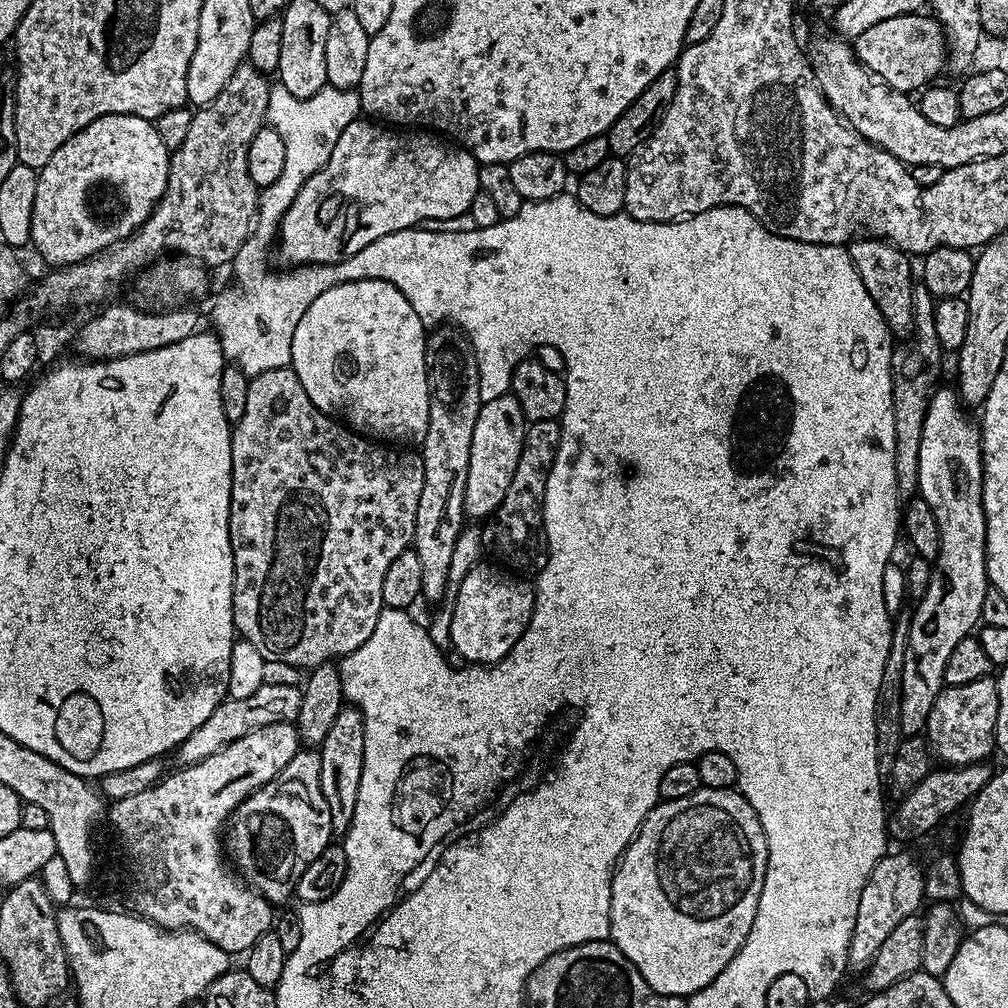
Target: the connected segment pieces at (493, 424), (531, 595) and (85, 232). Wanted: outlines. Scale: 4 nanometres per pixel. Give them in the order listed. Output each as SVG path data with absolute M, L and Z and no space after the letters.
M509 394L481 403L478 422L474 422L474 434L470 438L470 466L466 470L464 499L465 517L472 519L473 516L476 522L483 521L491 516L502 498L506 498L510 478L514 478L514 470L518 470L518 454L522 454L525 431L524 411L522 406L518 406L518 398Z
M496 562L476 564L460 587L455 589L452 617L448 620L448 636L461 656L472 666L497 664L522 638L536 605L536 589L531 579Z
M114 114L90 122L78 134L54 150L54 158L39 169L34 190L34 210L30 218L30 244L48 263L63 266L83 262L106 250L119 240L127 240L146 222L154 206L162 198L168 181L170 149L158 138L158 130L151 120L137 116Z

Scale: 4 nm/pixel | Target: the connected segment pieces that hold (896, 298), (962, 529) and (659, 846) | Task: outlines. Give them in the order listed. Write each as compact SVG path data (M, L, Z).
M879 238L853 239L847 245L847 250L862 278L862 286L866 286L866 294L874 298L874 306L878 306L882 318L888 323L889 333L897 337L900 335L900 338L907 337L912 330L916 293L914 283L912 284L912 264L908 261L911 260L909 253Z
M937 387L928 403L926 422L922 424L922 446L919 447L918 456L918 495L930 502L930 510L934 510L934 518L938 518L940 549L932 564L930 586L926 586L926 594L919 597L917 604L920 605L917 606L916 613L911 613L910 616L900 699L902 734L906 738L919 736L927 729L930 710L934 710L938 694L946 687L946 661L950 659L954 646L958 646L962 638L973 635L974 629L981 623L982 598L986 598L986 590L990 587L986 570L986 514L982 502L984 468L981 429L975 419L972 421L968 417L969 409L962 403L959 391L955 387L944 387Z
M703 786L690 798L678 798L677 800L665 800L657 803L656 809L644 820L644 825L636 833L628 849L620 858L620 863L616 866L616 871L612 874L612 897L610 898L610 918L612 919L612 935L610 937L613 944L634 962L638 974L646 978L646 982L658 994L663 996L683 996L685 998L693 996L698 990L710 986L718 974L738 954L742 942L746 942L746 934L750 934L752 923L758 910L758 898L762 894L764 885L764 875L768 865L768 843L766 834L760 825L758 814L746 802L746 798L740 795L739 791L731 788L708 789Z

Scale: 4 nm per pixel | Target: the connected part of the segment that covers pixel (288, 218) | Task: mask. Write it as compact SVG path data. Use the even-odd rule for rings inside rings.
M357 118L342 130L342 138L338 138L338 146L334 146L326 166L311 176L290 202L290 210L280 219L274 256L284 266L337 264L386 234L432 222L428 220L463 217L480 192L480 165L465 148L428 130L397 130L368 118Z

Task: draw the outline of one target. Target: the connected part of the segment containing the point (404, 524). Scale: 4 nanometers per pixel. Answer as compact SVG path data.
M291 366L279 368L278 370L266 370L262 374L251 377L248 381L248 385L250 386L250 390L246 393L246 410L242 414L242 418L239 422L232 428L232 493L230 494L230 518L228 519L230 546L232 547L232 557L234 558L232 622L235 631L239 633L243 639L248 640L250 646L255 646L255 648L258 649L258 654L262 654L264 660L290 662L290 666L294 666L295 668L311 670L318 667L320 664L326 664L335 661L337 658L348 656L354 650L358 650L358 646L362 646L362 642L366 642L366 638L370 638L370 634L374 630L374 622L378 622L378 614L385 608L382 602L382 581L384 575L386 575L386 569L390 566L390 562L394 562L394 558L398 558L398 554L409 551L410 545L412 544L414 526L418 518L418 498L422 498L424 457L419 451L401 450L396 446L385 446L383 443L362 436L360 433L352 431L351 428L345 426L341 421L327 416L322 410L318 410L318 406L314 406L310 402L310 394L306 394L306 390L302 390L302 382L298 382L298 374Z

